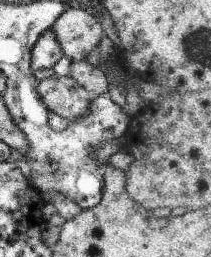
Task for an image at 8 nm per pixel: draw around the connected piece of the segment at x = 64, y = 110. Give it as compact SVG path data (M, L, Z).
M57 75L39 81L37 92L48 110L75 121L89 112L93 97L72 77Z

